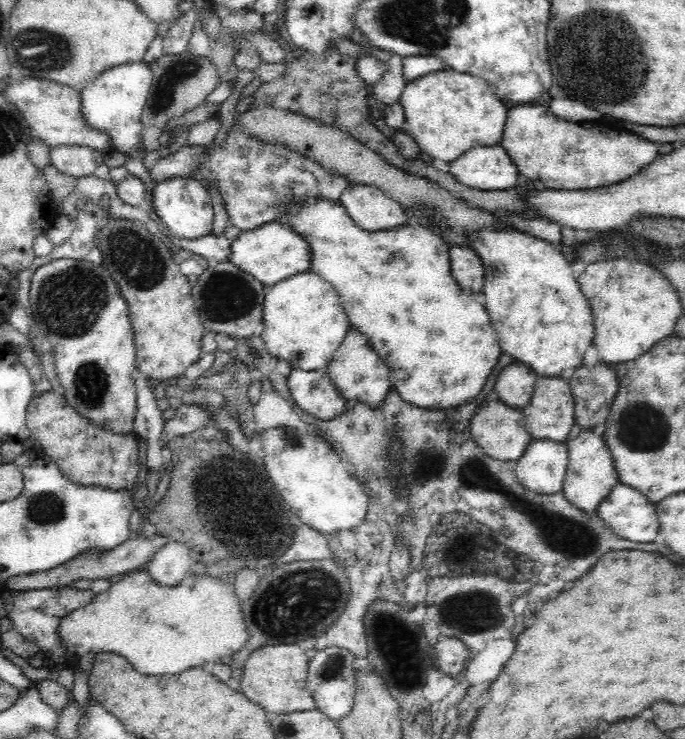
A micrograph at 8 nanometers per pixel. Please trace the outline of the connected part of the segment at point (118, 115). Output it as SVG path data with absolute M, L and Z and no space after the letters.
M133 62L130 64L120 65L112 67L106 70L105 73L99 74L91 85L83 88L79 91L82 99L82 114L84 120L100 131L110 137L110 144L118 152L124 152L128 156L125 162L129 174L140 178L145 183L146 187L146 198L145 205L148 209L148 215L152 218L152 221L156 222L160 227L160 231L171 239L172 232L165 226L156 212L153 203L153 191L158 182L152 180L149 175L149 170L144 167L144 148L140 143L142 135L141 116L144 110L146 101L149 97L150 87L153 83L153 72L149 67L149 63L144 62Z

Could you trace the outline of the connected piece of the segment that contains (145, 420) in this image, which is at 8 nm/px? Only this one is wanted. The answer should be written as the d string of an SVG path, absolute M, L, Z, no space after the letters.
M146 386L140 388L137 393L137 409L133 432L139 440L148 443L149 470L159 472L163 468L158 466L161 463L161 436L167 420L164 418L163 411L157 405L154 395L154 388Z

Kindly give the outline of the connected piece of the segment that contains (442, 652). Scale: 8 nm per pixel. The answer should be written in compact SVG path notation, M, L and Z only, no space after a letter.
M448 638L446 642L436 644L436 660L438 660L438 671L455 678L463 674L469 661L470 651L458 638Z

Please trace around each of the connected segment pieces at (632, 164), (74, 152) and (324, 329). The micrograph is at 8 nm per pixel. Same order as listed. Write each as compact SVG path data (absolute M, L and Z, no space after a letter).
M529 103L512 107L507 112L504 140L501 145L506 148L512 162L517 166L519 174L544 182L547 189L552 190L590 190L596 187L613 185L628 180L633 174L638 174L645 166L654 162L660 155L656 144L650 140L640 138L630 132L620 132L611 126L598 124L597 121L584 121L584 124L570 122L558 118L550 107L543 107Z
M59 146L50 149L49 155L52 166L74 178L90 176L104 164L104 153L88 147Z
M312 271L294 274L266 288L264 332L260 337L268 353L286 360L291 369L326 370L351 329L348 315L344 312L340 296L320 275Z

